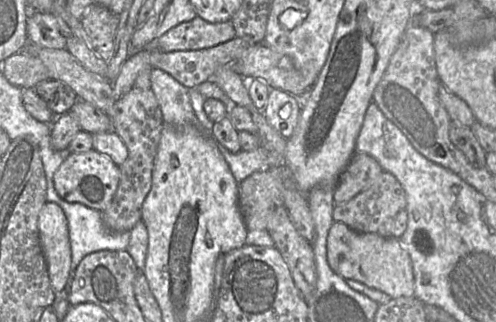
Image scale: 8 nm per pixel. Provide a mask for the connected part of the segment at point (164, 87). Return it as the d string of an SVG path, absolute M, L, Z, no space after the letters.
M153 68L151 87L161 108L164 124L199 127L190 102L190 89L167 72Z

